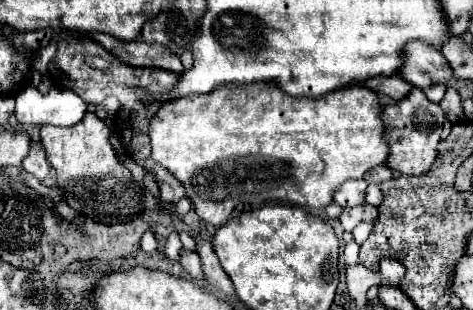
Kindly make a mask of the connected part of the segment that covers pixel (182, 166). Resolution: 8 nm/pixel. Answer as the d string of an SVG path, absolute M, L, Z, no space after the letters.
M276 84L214 88L210 94L194 94L166 102L154 114L150 120L152 158L186 186L198 216L214 226L228 222L238 202L252 206L286 204L318 210L334 202L334 190L346 180L364 178L370 168L386 164L390 146L386 140L382 108L382 96L364 86L342 88L316 100L286 96Z

